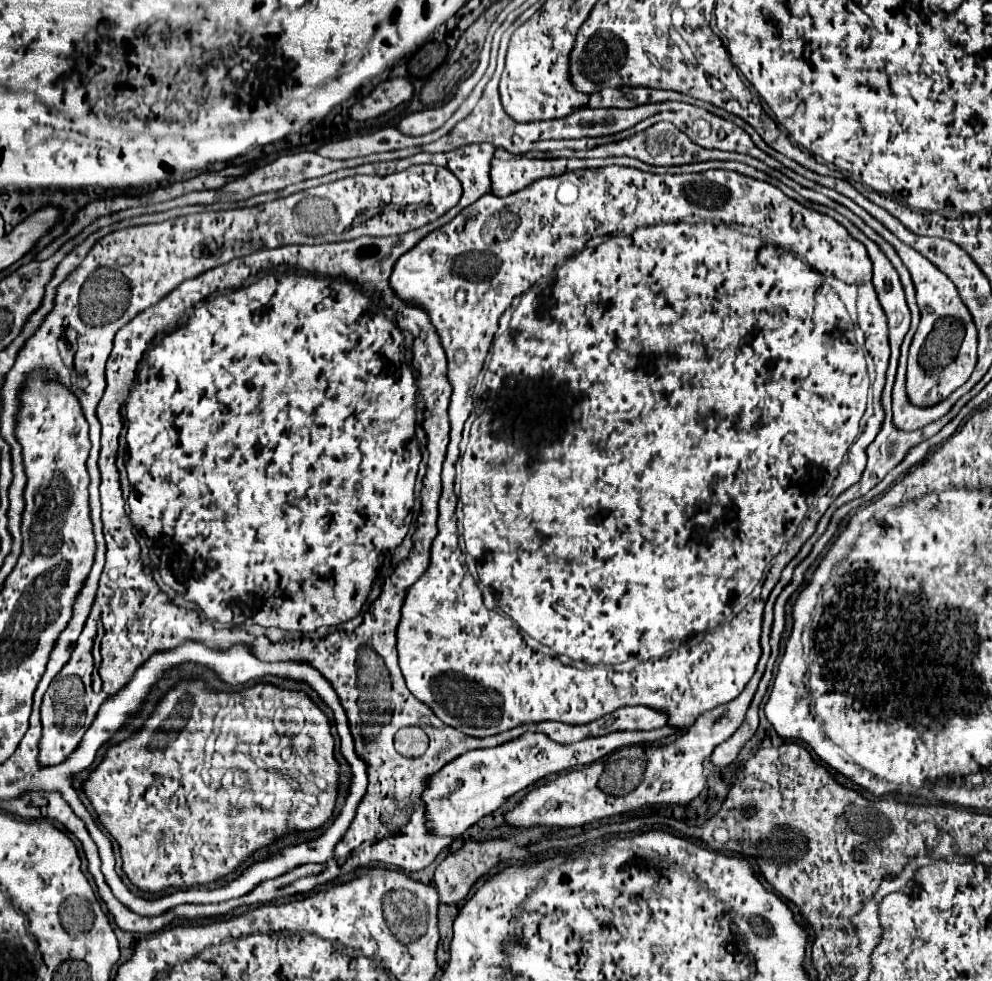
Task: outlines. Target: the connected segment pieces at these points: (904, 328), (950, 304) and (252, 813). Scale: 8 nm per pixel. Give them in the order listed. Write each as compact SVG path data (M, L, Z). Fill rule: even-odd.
M870 253L872 263L876 265L874 269L874 287L880 297L880 303L888 315L888 327L890 327L890 347L892 347L892 357L890 357L890 367L886 375L886 385L892 389L892 381L896 375L896 365L898 365L898 355L900 355L900 343L904 335L908 333L910 327L910 309L904 299L904 287L898 279L898 273L894 267L880 267L882 259L876 259L876 253Z
M900 243L900 247L894 249L912 275L920 307L920 325L912 339L908 359L922 359L922 371L930 375L930 383L934 383L934 387L942 387L942 391L938 391L938 399L944 401L946 395L964 385L974 371L976 327L966 305L960 301L954 283L938 267L934 267L924 255L914 251L906 243Z
M198 677L179 681L171 690L168 689L168 693L164 693L160 697L160 701L154 707L154 713L146 719L144 727L134 731L132 737L122 741L120 745L110 747L108 755L90 773L90 777L84 781L86 785L82 785L82 789L84 789L86 797L90 799L92 807L96 809L98 819L104 825L104 829L120 845L122 871L128 875L132 885L136 885L140 891L146 891L146 893L160 893L168 887L194 887L194 885L206 885L206 883L218 881L218 879L234 873L252 853L256 853L262 847L272 845L276 839L284 837L286 833L312 831L312 829L322 827L334 813L338 789L340 789L340 773L338 773L340 763L334 757L334 737L332 737L330 719L306 693L282 689L272 683L254 683L242 691L216 691L216 689L210 689L206 685L206 681L198 679ZM276 773L282 773L282 783L286 783L286 779L288 779L294 785L294 791L298 791L298 793L274 793L274 791L278 791L278 789L274 789L274 779L278 779ZM318 779L324 779L328 783L326 791L320 791L316 787Z

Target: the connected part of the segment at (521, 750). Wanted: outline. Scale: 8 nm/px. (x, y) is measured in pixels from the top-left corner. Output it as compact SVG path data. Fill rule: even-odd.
M666 725L652 731L612 731L602 737L586 737L572 745L560 745L544 733L526 731L520 737L490 749L472 749L446 763L438 773L424 781L422 801L426 809L426 829L440 837L458 837L480 817L498 809L510 795L536 783L548 773L564 771L576 765L588 765L606 753L630 745L652 745L678 733L676 727Z

